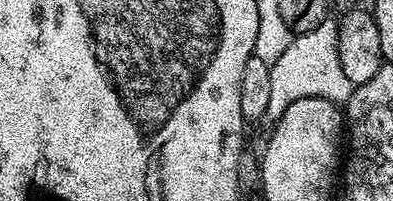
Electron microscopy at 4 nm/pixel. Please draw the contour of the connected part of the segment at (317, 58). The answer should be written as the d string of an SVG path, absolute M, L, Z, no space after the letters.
M330 16L311 28L311 32L294 34L291 44L275 60L271 66L271 101L267 104L265 118L276 120L295 104L295 100L307 100L308 98L322 98L338 104L348 102L353 95L351 80L339 64L339 36L337 35L338 19Z

